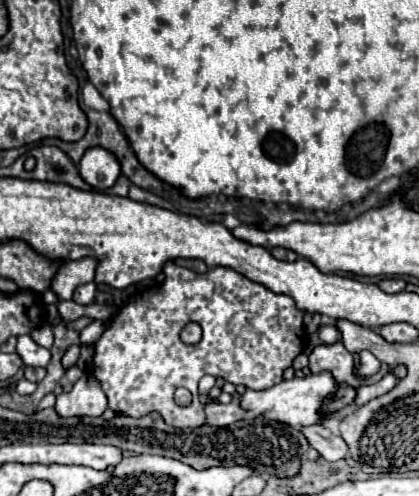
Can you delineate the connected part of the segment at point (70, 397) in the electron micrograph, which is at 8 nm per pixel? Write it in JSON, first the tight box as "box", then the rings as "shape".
{"box":[56,373,108,417],"shape":[[[84,373],[70,391],[60,393],[56,401],[56,411],[62,417],[88,415],[100,417],[108,409],[108,399],[92,373]]]}

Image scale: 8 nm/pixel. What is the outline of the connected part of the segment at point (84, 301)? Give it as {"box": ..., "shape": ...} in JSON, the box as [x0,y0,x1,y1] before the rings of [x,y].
{"box":[74,283,96,305],"shape":[[[86,283],[86,285],[78,285],[74,289],[74,301],[80,305],[90,305],[96,297],[96,283]]]}

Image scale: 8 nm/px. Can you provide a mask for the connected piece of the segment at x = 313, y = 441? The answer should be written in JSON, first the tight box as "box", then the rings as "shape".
{"box":[304,425,348,461],"shape":[[[312,425],[312,427],[304,427],[304,437],[308,439],[308,443],[328,461],[338,461],[344,459],[348,453],[348,445],[344,443],[344,439],[336,433],[332,433],[328,427],[324,425]]]}

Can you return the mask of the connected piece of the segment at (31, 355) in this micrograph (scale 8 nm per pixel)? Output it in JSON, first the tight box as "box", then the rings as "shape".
{"box":[16,335,50,367],"shape":[[[22,335],[18,339],[16,353],[22,357],[24,365],[28,365],[28,367],[46,367],[50,361],[50,351],[40,347],[30,335]]]}

